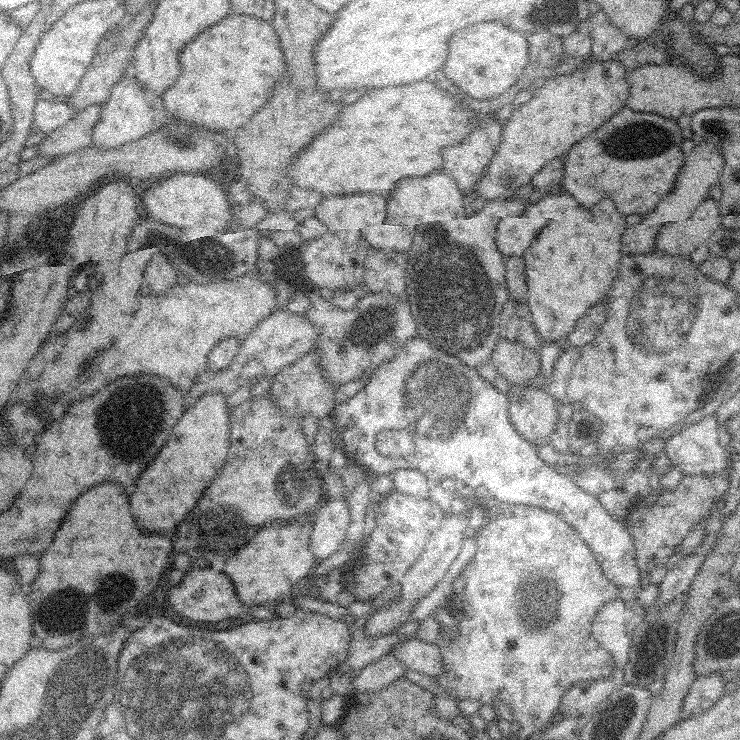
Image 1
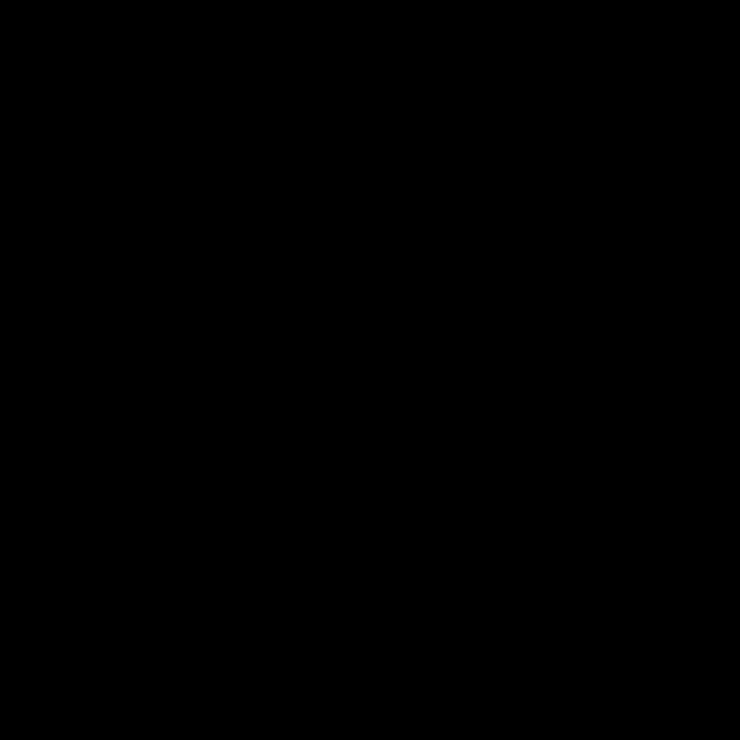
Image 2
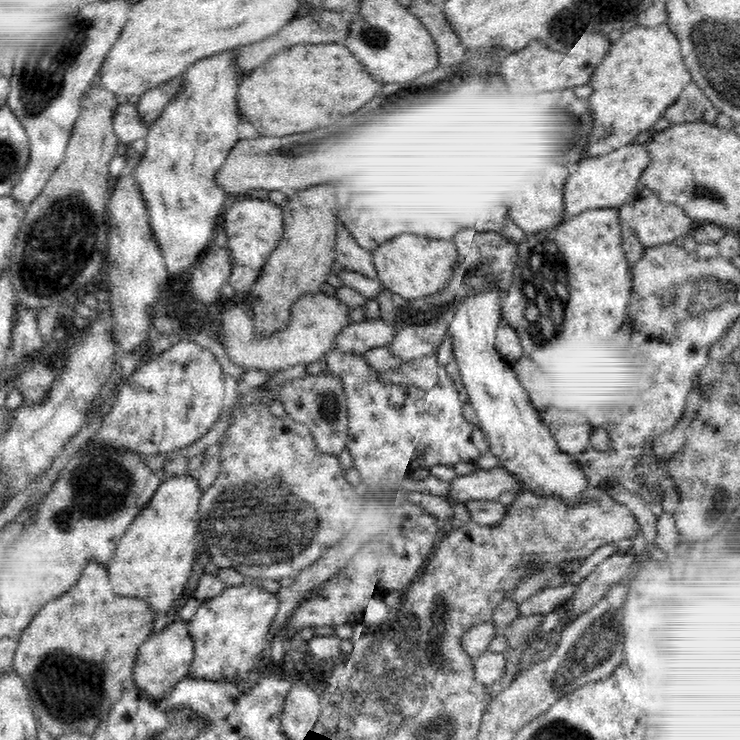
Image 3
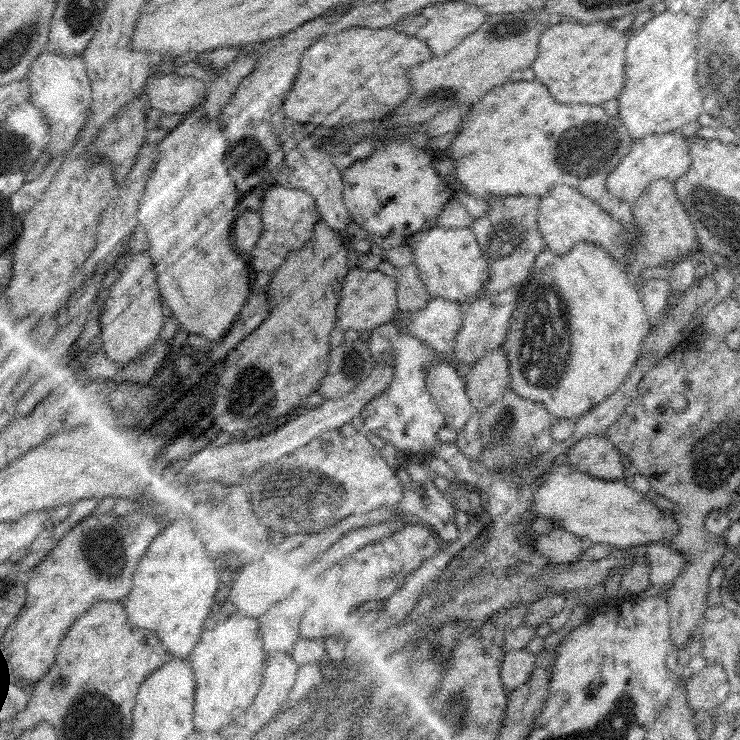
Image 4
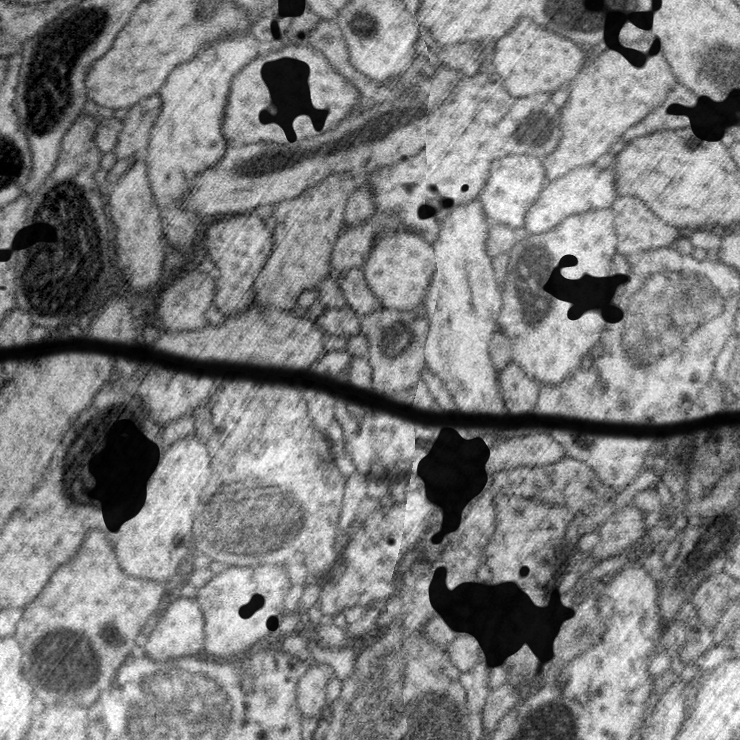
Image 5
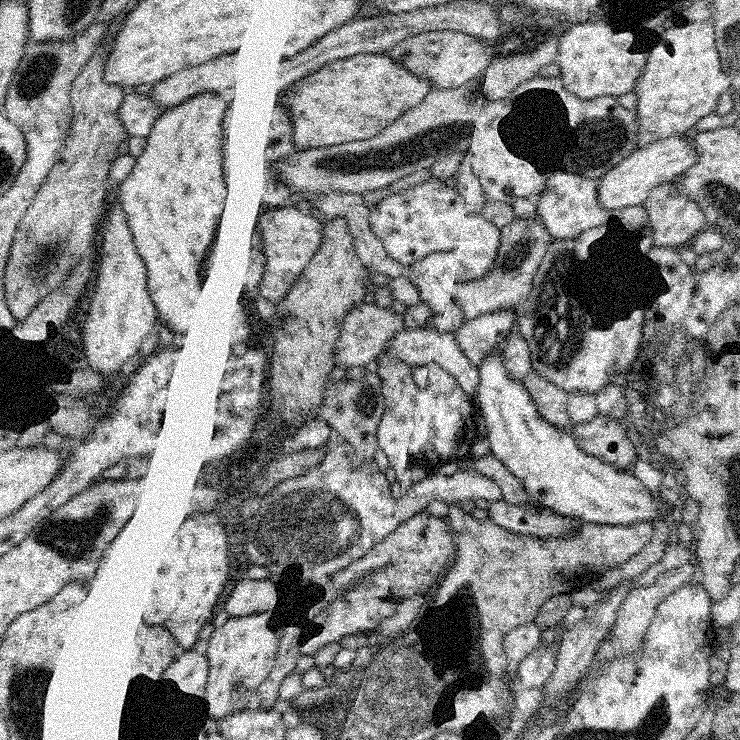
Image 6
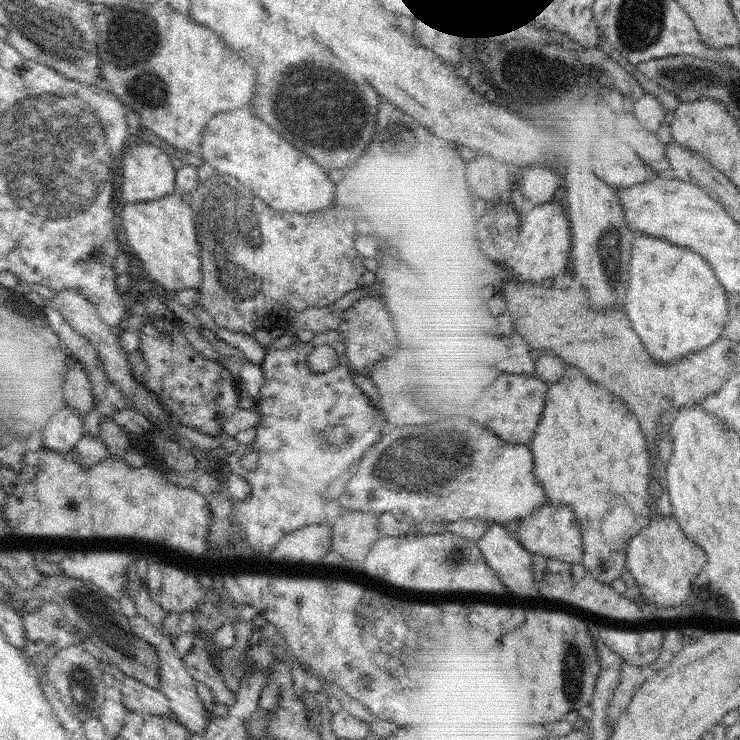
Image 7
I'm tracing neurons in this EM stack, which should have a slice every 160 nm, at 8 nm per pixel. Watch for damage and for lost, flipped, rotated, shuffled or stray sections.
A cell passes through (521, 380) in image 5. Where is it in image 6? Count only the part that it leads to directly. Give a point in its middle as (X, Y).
(552, 400)

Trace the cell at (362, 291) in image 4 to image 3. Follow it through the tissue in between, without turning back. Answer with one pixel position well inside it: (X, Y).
(317, 320)

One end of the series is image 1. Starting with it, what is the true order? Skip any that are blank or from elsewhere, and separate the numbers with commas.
1, 7, 5, 3, 6, 4

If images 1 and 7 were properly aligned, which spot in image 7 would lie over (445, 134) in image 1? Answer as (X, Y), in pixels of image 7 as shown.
(598, 497)

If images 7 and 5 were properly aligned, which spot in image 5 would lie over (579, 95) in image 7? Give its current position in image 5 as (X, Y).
(72, 215)

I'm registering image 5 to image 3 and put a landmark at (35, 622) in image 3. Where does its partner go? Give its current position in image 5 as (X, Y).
(40, 615)

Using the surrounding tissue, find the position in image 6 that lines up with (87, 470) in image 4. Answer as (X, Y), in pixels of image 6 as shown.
(68, 478)

